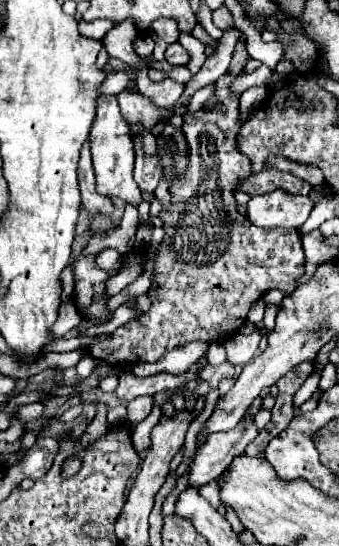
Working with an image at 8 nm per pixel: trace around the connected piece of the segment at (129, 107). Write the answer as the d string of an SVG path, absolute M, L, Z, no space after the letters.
M123 90L119 94L119 106L127 122L141 122L149 130L159 122L159 118L169 114L169 110L159 110L157 106L153 106L153 102L141 92L131 90Z

